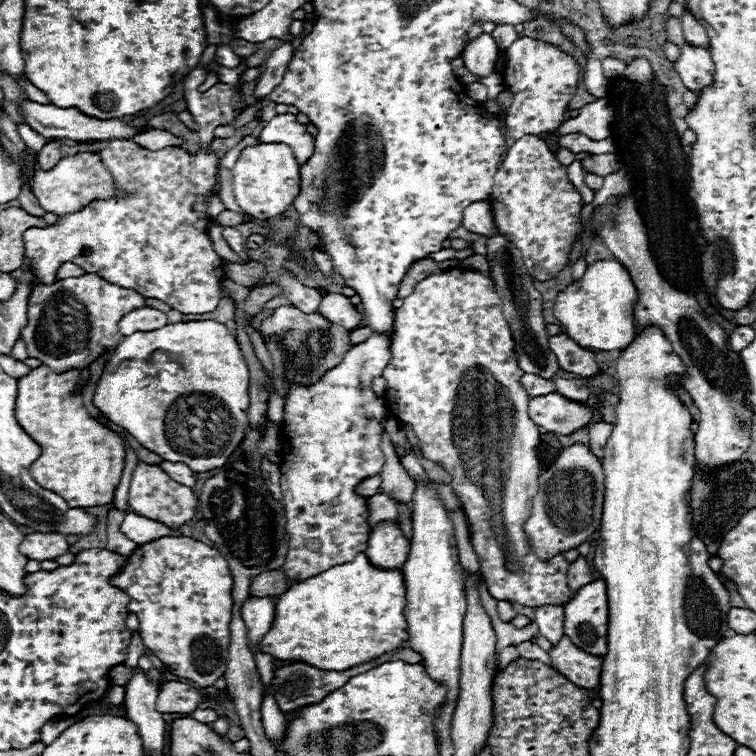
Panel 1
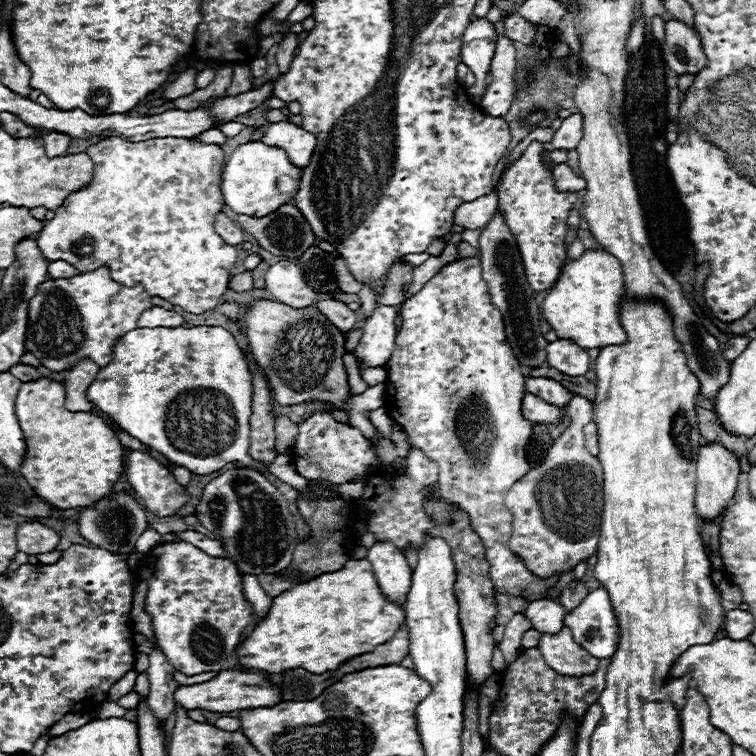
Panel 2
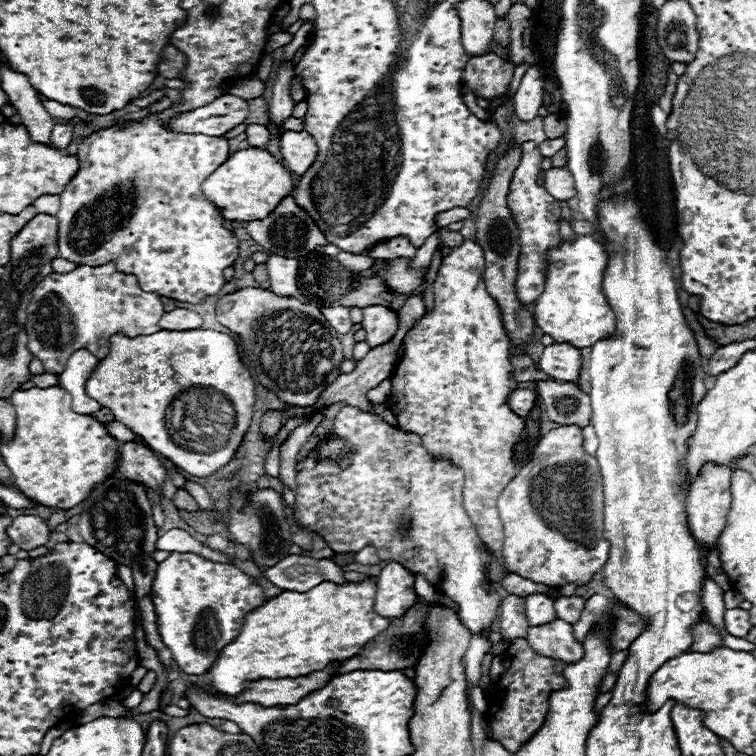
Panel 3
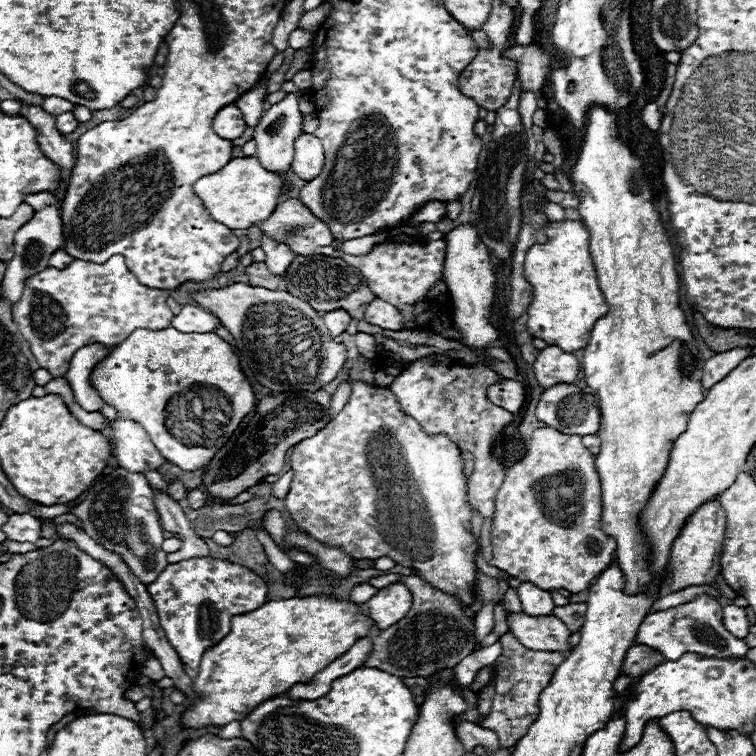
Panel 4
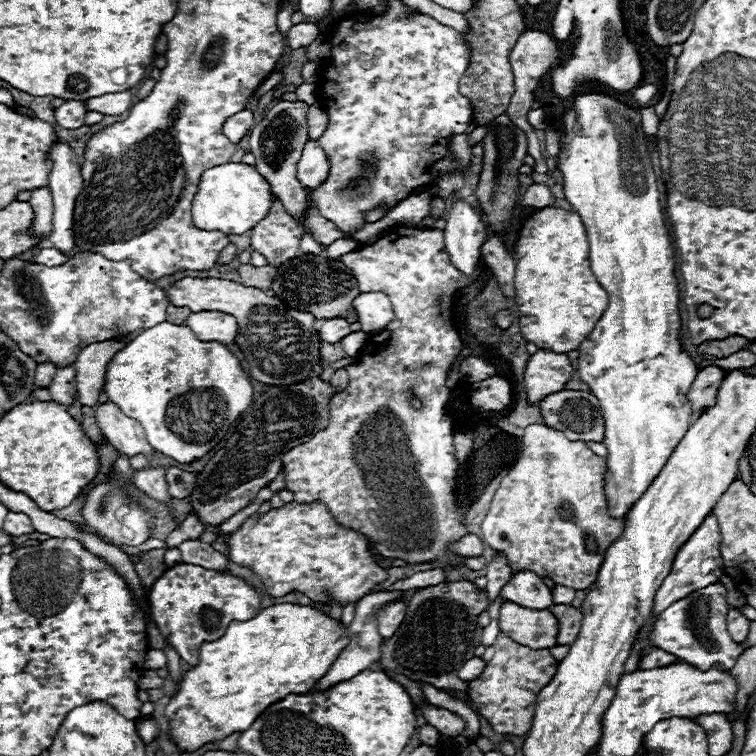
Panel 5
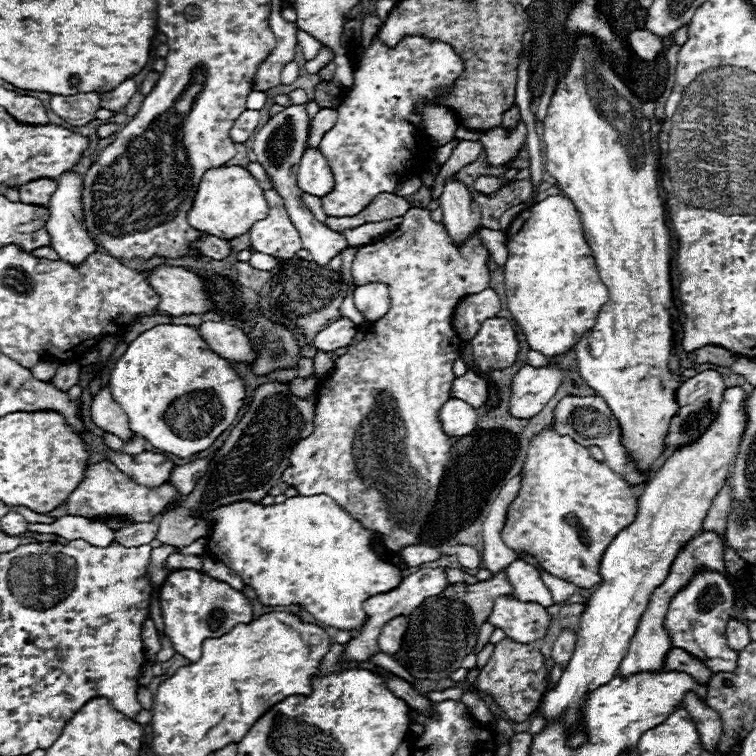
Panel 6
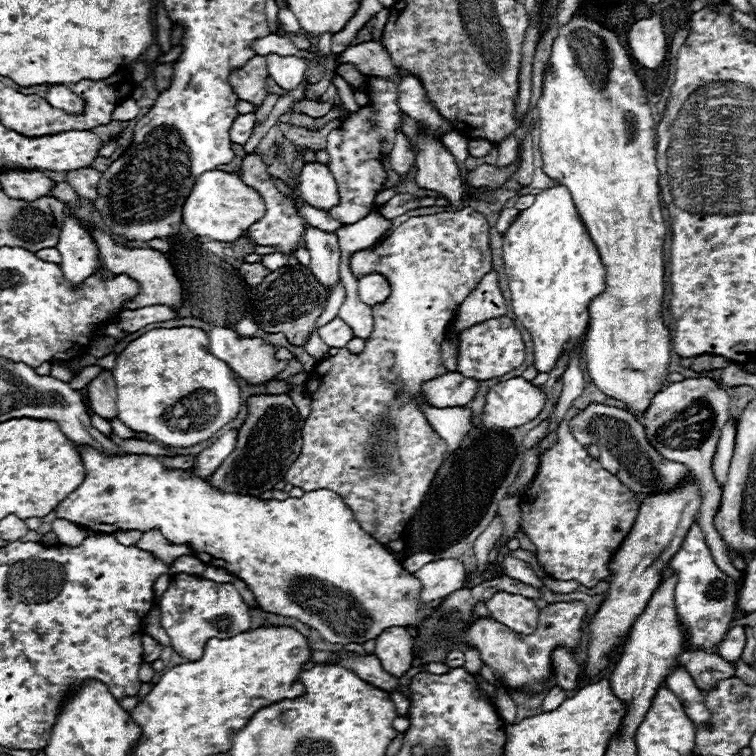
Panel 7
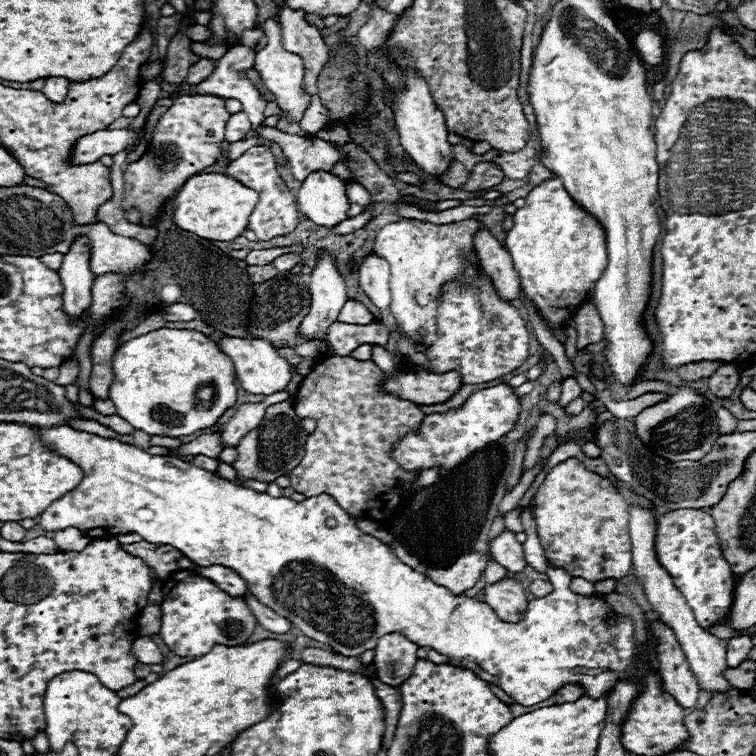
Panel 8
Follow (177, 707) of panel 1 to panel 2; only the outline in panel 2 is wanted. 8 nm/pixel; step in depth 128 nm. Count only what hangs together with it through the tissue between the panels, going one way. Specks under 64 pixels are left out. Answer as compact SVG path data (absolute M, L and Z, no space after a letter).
M222 670L216 678L204 684L194 684L194 686L178 686L174 694L174 702L180 704L186 710L210 710L210 712L234 712L234 710L244 710L244 708L264 708L264 706L274 706L282 700L282 688L278 684L268 682L262 674L256 672L232 672L232 670Z

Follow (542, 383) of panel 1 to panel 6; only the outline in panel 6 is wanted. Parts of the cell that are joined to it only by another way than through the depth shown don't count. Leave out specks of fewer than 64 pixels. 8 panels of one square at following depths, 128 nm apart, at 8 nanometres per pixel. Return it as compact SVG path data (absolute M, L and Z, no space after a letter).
M566 396L566 398L562 398L558 408L556 408L556 414L554 414L554 430L558 434L574 438L582 446L600 446L602 452L604 452L604 464L612 472L620 474L630 486L640 486L640 484L646 482L648 474L636 470L636 464L630 460L628 450L620 444L618 420L614 418L612 410L608 408L608 404L600 396L584 396L584 398Z

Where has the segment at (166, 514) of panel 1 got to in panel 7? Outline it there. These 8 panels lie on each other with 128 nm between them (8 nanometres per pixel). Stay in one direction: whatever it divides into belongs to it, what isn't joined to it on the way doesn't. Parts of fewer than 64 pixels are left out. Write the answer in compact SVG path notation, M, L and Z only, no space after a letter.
M102 370L90 384L88 384L88 398L90 406L102 418L116 418L116 384L110 370Z

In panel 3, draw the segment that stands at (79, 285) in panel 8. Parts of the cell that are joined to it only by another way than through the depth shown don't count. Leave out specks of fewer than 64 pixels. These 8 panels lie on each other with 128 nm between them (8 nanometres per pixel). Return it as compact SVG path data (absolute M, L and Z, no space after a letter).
M2 64L2 88L8 94L10 102L20 114L22 124L28 128L30 138L44 146L52 148L50 134L54 126L54 118L46 112L38 92L30 86L28 76L20 72L12 72L6 64Z

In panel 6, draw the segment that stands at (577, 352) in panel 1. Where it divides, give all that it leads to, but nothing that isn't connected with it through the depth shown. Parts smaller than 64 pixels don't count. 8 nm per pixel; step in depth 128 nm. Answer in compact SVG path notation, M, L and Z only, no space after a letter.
M524 366L510 384L510 414L514 418L534 418L548 402L550 398L556 394L560 382L562 382L564 374L558 366L544 366L544 368L532 368L532 366Z

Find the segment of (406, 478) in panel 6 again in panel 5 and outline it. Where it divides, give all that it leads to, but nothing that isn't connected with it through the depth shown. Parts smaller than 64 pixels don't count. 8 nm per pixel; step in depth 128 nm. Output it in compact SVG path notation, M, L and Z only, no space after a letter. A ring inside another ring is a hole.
M438 228L390 230L374 244L366 244L338 260L352 270L360 290L384 290L384 294L388 294L394 306L394 320L378 334L372 334L358 360L346 366L348 386L330 398L328 426L312 440L284 454L286 488L294 494L296 502L324 502L338 524L368 536L380 556L402 558L410 564L426 560L452 562L456 554L444 552L444 546L460 540L466 530L460 524L464 514L460 514L452 496L458 460L452 444L454 424L446 412L450 394L446 378L462 352L460 334L452 326L452 296L460 288L472 284L472 280L450 262L444 246L444 232ZM412 398L420 402L420 408L410 404ZM384 482L386 488L382 488Z

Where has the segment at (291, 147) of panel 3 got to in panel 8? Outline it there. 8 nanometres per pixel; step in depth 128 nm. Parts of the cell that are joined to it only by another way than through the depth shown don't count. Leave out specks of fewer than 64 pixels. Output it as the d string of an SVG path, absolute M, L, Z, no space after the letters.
M312 172L298 190L298 212L316 226L334 228L348 218L348 196L342 178L332 172Z

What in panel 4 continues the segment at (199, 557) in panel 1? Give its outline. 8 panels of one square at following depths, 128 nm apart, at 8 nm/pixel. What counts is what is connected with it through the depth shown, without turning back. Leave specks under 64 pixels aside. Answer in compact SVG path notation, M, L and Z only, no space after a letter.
M192 558L168 564L158 578L148 584L148 594L154 600L160 626L182 664L198 670L202 654L230 632L230 618L252 612L266 602L268 586L258 574L240 564L216 558Z

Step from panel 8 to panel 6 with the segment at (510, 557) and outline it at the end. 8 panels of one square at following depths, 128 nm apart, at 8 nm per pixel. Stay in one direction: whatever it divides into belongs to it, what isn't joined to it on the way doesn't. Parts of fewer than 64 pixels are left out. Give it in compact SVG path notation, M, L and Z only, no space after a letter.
M514 560L506 568L506 574L514 586L512 596L520 598L522 602L540 602L540 606L544 608L554 604L550 590L544 586L544 582L540 580L540 572L532 564L524 560Z

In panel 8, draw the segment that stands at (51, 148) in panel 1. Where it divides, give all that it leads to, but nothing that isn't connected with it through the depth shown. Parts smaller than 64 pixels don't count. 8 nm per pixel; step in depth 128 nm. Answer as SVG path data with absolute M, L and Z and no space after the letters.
M52 76L46 80L42 92L48 100L52 102L64 102L66 94L68 94L68 88L70 88L70 80L68 78L58 78L58 76Z

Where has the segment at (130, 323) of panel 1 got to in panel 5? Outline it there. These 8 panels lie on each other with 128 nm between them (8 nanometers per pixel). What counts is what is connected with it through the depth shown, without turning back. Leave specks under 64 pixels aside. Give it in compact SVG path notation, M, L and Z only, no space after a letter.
M192 312L186 326L204 342L220 342L224 346L236 342L236 318L220 312Z

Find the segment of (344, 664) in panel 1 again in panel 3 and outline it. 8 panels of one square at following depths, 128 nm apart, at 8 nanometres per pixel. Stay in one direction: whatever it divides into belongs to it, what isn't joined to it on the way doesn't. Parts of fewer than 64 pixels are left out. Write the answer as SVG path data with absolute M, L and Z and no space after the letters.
M368 580L362 584L346 582L340 586L332 582L322 582L304 594L286 590L280 596L264 602L262 606L254 608L244 616L240 634L220 650L218 660L208 668L210 686L216 692L238 696L244 692L246 682L254 682L260 678L272 678L272 680L298 678L314 670L322 670L324 666L328 666L328 662L344 662L352 658L354 654L360 652L360 648L368 640L376 638L376 634L388 628L390 620L372 612L374 594L376 594L376 582L368 582Z

